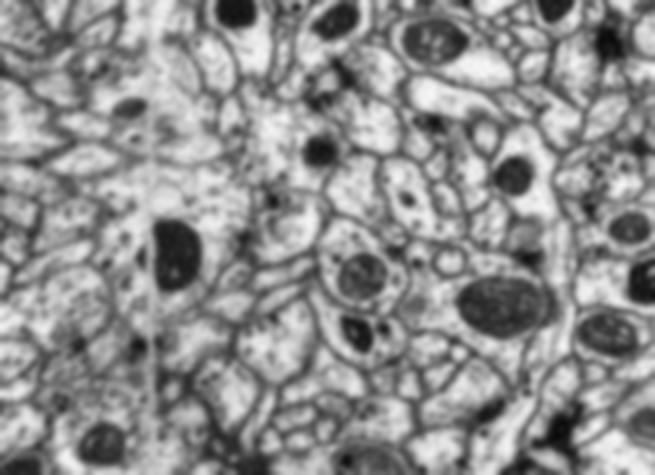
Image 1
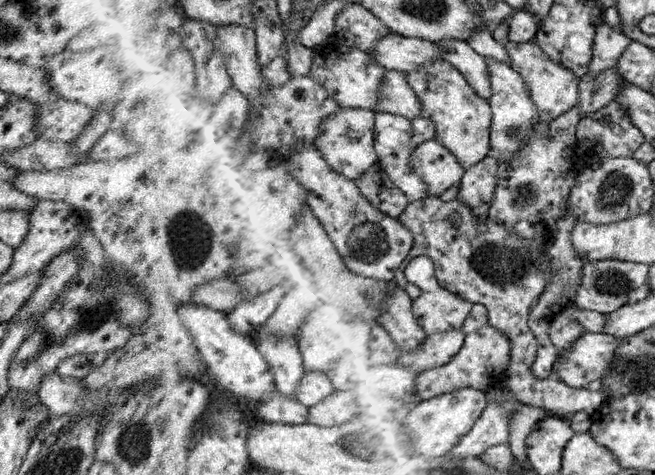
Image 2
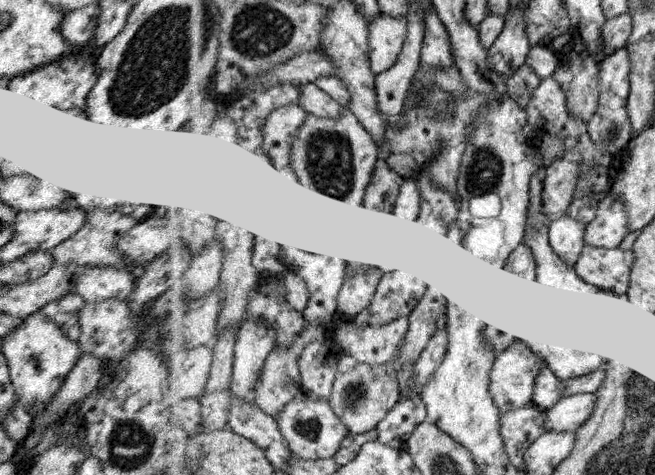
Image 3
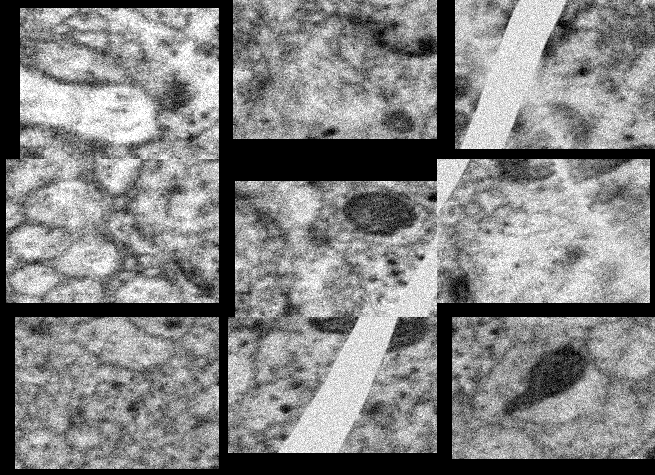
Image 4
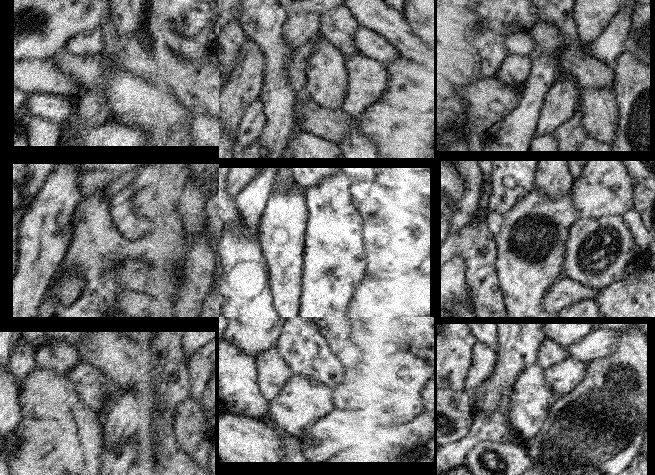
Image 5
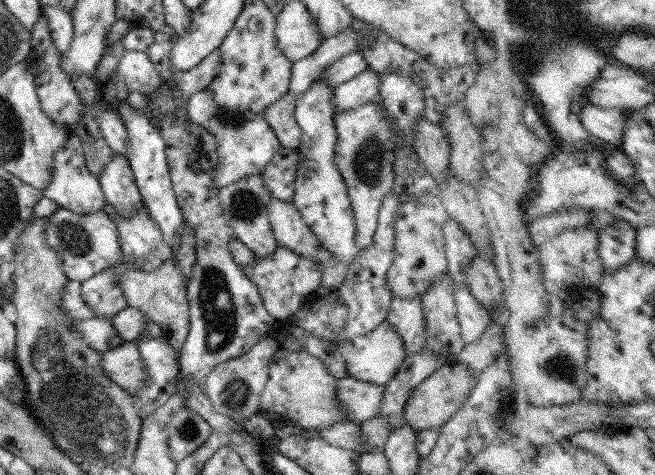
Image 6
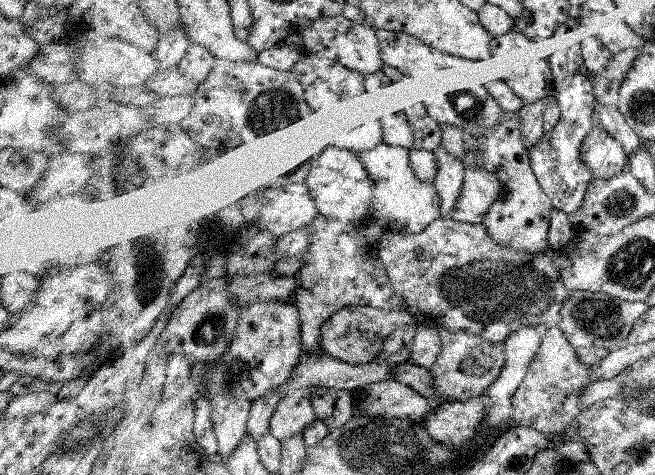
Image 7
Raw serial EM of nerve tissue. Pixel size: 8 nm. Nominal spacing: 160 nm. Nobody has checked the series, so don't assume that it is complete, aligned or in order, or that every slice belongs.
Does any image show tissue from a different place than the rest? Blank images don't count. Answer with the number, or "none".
4

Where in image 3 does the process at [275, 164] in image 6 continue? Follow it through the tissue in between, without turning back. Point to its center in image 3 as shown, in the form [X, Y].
[408, 210]

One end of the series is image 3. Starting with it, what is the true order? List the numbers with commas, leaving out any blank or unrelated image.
3, 6, 5, 2, 1, 7

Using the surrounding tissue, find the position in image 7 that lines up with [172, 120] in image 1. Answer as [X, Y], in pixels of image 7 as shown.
[125, 87]

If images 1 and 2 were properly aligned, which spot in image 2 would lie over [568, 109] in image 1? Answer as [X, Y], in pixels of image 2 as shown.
[562, 62]

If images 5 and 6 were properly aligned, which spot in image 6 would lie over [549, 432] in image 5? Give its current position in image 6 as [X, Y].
[115, 412]

